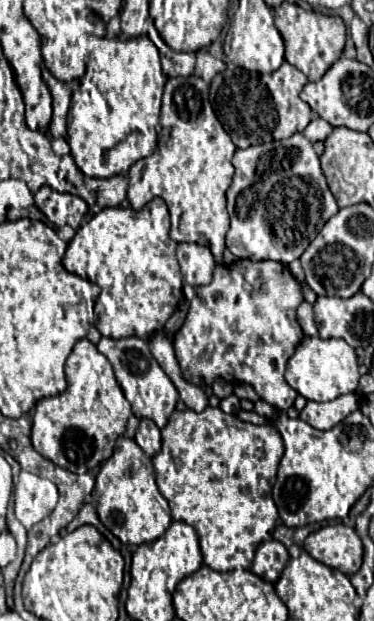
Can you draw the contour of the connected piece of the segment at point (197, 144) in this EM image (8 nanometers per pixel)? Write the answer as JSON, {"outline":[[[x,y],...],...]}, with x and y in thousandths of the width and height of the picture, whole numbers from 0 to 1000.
{"outline":[[[529,121],[460,124],[439,137],[433,156],[433,221],[417,243],[364,259],[342,275],[342,324],[353,337],[380,337],[401,320],[433,317],[460,349],[460,385],[471,391],[529,391],[561,398],[578,427],[599,427],[599,378],[615,362],[604,340],[604,304],[620,295],[615,262],[631,237],[594,208],[556,163],[556,134]]]}

